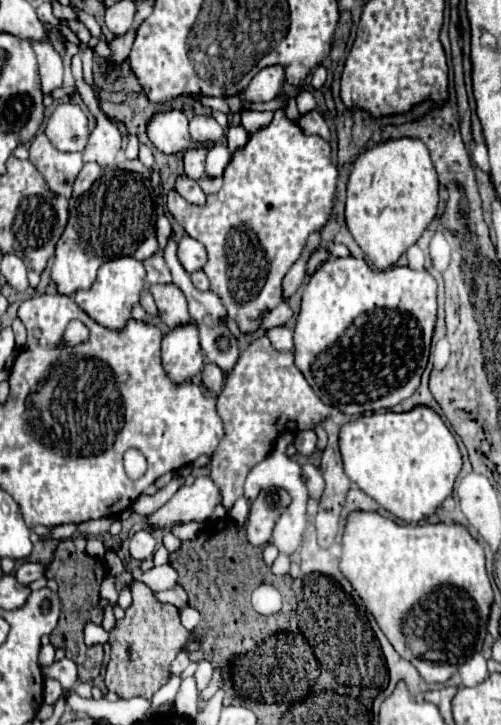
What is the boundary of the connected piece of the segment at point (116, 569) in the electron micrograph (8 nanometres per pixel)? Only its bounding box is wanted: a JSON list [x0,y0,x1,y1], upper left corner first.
[105,552,121,576]

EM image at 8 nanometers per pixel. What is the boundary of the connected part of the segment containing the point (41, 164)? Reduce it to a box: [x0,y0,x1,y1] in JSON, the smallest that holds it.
[29,132,83,198]

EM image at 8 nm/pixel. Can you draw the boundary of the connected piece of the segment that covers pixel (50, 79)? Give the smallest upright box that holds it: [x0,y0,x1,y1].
[29,40,63,94]

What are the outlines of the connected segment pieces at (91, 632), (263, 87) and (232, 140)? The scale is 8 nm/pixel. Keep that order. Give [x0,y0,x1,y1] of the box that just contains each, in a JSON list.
[[85,624,105,646],[245,64,285,102],[227,124,247,152]]

